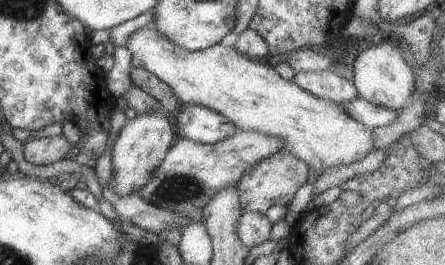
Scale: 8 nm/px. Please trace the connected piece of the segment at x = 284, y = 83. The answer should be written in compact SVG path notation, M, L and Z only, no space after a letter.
M154 24L142 27L138 31L135 31L126 42L125 47L127 47L132 54L131 67L132 68L142 68L147 72L153 73L160 81L169 85L176 94L176 97L183 104L194 104L195 106L204 106L208 109L217 111L227 117L234 125L236 125L238 130L256 130L260 133L265 133L266 135L271 135L274 137L281 137L282 141L285 141L284 149L292 152L295 156L298 156L304 163L309 165L309 169L315 172L315 169L324 172L328 167L338 167L340 165L348 165L350 163L356 163L359 165L360 161L368 155L373 148L373 138L372 130L365 125L362 125L359 121L356 121L353 117L350 117L337 103L326 101L317 98L315 95L308 93L303 90L299 85L296 85L292 80L286 80L278 75L278 72L273 68L272 62L269 60L259 60L255 58L249 58L248 56L238 53L236 49L232 46L224 46L218 42L209 48L190 51L184 49L182 46L176 45L173 41L170 41L165 35L162 35L156 28Z

